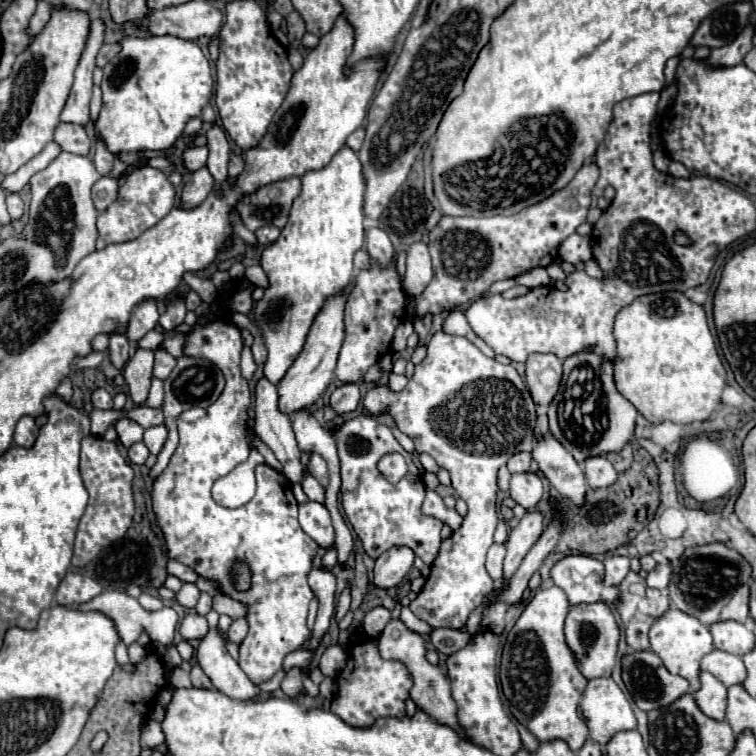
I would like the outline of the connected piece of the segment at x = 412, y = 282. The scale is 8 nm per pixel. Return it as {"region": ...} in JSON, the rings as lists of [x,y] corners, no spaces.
{"region":[[[423,241],[413,243],[407,249],[407,271],[405,271],[403,287],[409,295],[419,295],[423,293],[423,289],[431,279],[433,279],[433,269],[431,269],[431,257],[427,245]]]}

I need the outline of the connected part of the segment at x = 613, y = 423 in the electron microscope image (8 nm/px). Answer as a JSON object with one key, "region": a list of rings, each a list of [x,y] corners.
{"region":[[[581,351],[563,361],[563,381],[547,415],[553,437],[575,457],[577,463],[583,463],[589,457],[621,451],[633,439],[639,413],[617,391],[613,365],[593,351]]]}

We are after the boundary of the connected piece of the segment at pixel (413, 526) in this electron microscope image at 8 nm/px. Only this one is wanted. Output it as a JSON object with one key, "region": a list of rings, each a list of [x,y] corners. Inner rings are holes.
{"region":[[[357,415],[347,419],[341,429],[337,431],[337,449],[341,457],[341,497],[345,515],[363,543],[365,553],[371,559],[377,559],[383,551],[391,549],[393,545],[411,545],[417,557],[421,557],[427,565],[439,553],[441,545],[441,521],[421,513],[421,503],[425,499],[425,485],[421,475],[413,463],[411,453],[407,453],[399,441],[393,437],[391,429],[379,423],[373,415]],[[385,453],[401,453],[407,459],[409,473],[397,485],[385,481],[385,477],[377,469],[377,461]]]}

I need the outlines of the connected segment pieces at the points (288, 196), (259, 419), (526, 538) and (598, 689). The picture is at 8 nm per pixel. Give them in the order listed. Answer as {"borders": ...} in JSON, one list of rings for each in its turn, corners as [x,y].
{"borders":[[[[299,177],[283,179],[273,185],[257,189],[253,195],[247,195],[237,205],[237,211],[243,219],[243,225],[249,231],[257,231],[265,225],[275,225],[279,229],[285,227],[289,209],[293,199],[301,191]]],[[[261,377],[257,381],[257,387],[255,387],[255,406],[254,406],[254,432],[265,443],[269,445],[269,449],[275,453],[275,457],[281,461],[283,465],[283,475],[291,481],[291,483],[301,483],[305,495],[309,497],[309,501],[319,501],[319,503],[325,503],[325,489],[317,483],[317,479],[305,471],[303,463],[301,463],[301,451],[297,447],[297,441],[295,441],[295,433],[291,429],[291,417],[281,413],[279,407],[277,407],[277,401],[279,401],[279,395],[277,395],[277,387],[271,385],[271,381],[267,381],[265,377]]],[[[527,511],[519,525],[511,529],[505,547],[507,547],[507,557],[505,557],[505,567],[503,567],[503,579],[505,583],[509,577],[517,571],[519,563],[527,555],[527,551],[535,545],[535,541],[541,537],[545,529],[545,517],[539,511]]],[[[611,677],[591,679],[579,703],[579,715],[585,717],[589,735],[601,747],[619,731],[637,727],[631,703]]]]}

